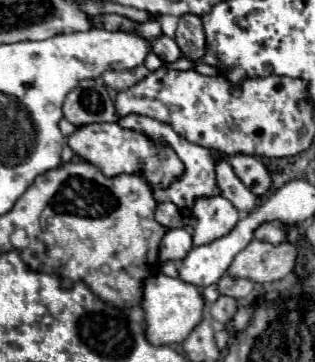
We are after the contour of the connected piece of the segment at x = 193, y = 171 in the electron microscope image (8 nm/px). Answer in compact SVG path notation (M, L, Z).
M128 114L128 116L120 118L118 124L122 128L132 128L136 132L144 132L144 136L152 136L152 140L164 140L164 144L168 144L180 156L180 160L184 162L184 172L176 180L172 180L172 184L168 188L152 188L152 194L154 194L156 202L172 202L172 204L176 204L180 208L180 212L190 214L192 204L194 204L196 198L200 198L200 196L220 196L222 194L220 186L216 184L216 160L226 158L222 152L192 144L192 142L184 140L180 134L176 134L170 124L160 124L158 120L148 118L148 116Z

